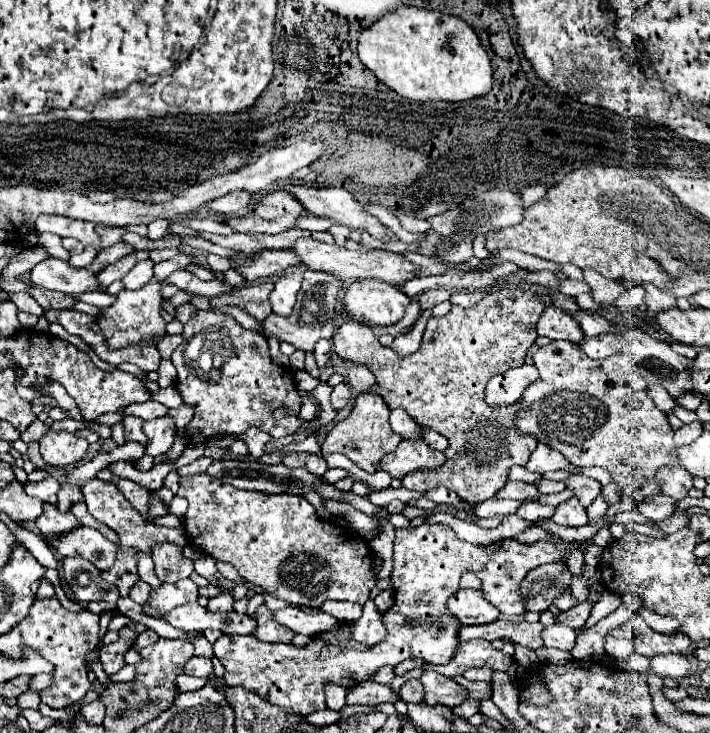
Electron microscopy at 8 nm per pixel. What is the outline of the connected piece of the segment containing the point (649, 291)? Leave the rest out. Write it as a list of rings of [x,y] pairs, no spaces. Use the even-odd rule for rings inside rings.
[[[644,285],[646,287],[646,307],[654,313],[660,313],[660,311],[666,311],[666,309],[672,309],[676,307],[676,297],[670,295],[670,293],[660,293],[658,287],[654,285]]]

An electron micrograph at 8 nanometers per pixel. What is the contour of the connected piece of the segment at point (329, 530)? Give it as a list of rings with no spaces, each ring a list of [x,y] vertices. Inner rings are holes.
[[[206,473],[180,477],[180,497],[188,499],[188,511],[184,515],[184,531],[190,543],[218,561],[236,567],[244,581],[264,587],[270,595],[288,603],[318,607],[328,599],[366,603],[372,587],[376,585],[370,577],[372,553],[364,537],[354,529],[328,523],[316,513],[316,509],[300,495],[268,495],[258,491],[242,491],[214,479]]]

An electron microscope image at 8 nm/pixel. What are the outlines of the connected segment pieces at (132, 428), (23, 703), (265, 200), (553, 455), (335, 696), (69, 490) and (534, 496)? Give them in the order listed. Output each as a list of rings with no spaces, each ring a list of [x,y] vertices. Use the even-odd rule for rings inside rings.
[[[124,417],[124,435],[126,435],[126,441],[138,441],[142,443],[144,447],[148,445],[148,439],[142,431],[142,419],[138,417]]]
[[[27,691],[18,699],[18,706],[21,711],[25,709],[39,709],[41,699],[38,691]]]
[[[276,189],[276,191],[266,193],[258,201],[258,205],[254,207],[254,213],[262,219],[276,219],[276,217],[282,217],[286,213],[304,215],[304,207],[292,195],[288,195],[288,191]]]
[[[540,441],[536,451],[530,455],[530,461],[526,463],[526,467],[528,467],[528,471],[536,471],[536,473],[544,475],[544,473],[556,471],[556,469],[566,469],[568,471],[572,465],[568,463],[568,459],[560,451],[552,449],[550,445]]]
[[[334,685],[326,687],[326,703],[328,703],[328,709],[340,711],[346,705],[346,689],[334,687]]]
[[[64,483],[62,489],[58,491],[58,511],[60,511],[60,513],[68,513],[70,507],[72,507],[74,503],[82,501],[82,499],[84,499],[84,495],[82,495],[82,491],[78,489],[76,485]]]
[[[508,481],[496,497],[502,499],[516,499],[516,501],[540,501],[542,493],[534,483],[524,483],[524,481]]]

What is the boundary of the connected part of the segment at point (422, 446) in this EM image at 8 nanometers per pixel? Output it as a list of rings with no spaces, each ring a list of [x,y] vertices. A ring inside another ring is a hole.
[[[402,439],[392,453],[382,457],[380,467],[388,471],[392,477],[402,479],[406,473],[414,469],[440,467],[444,461],[446,455],[442,451],[434,451],[422,439]]]

